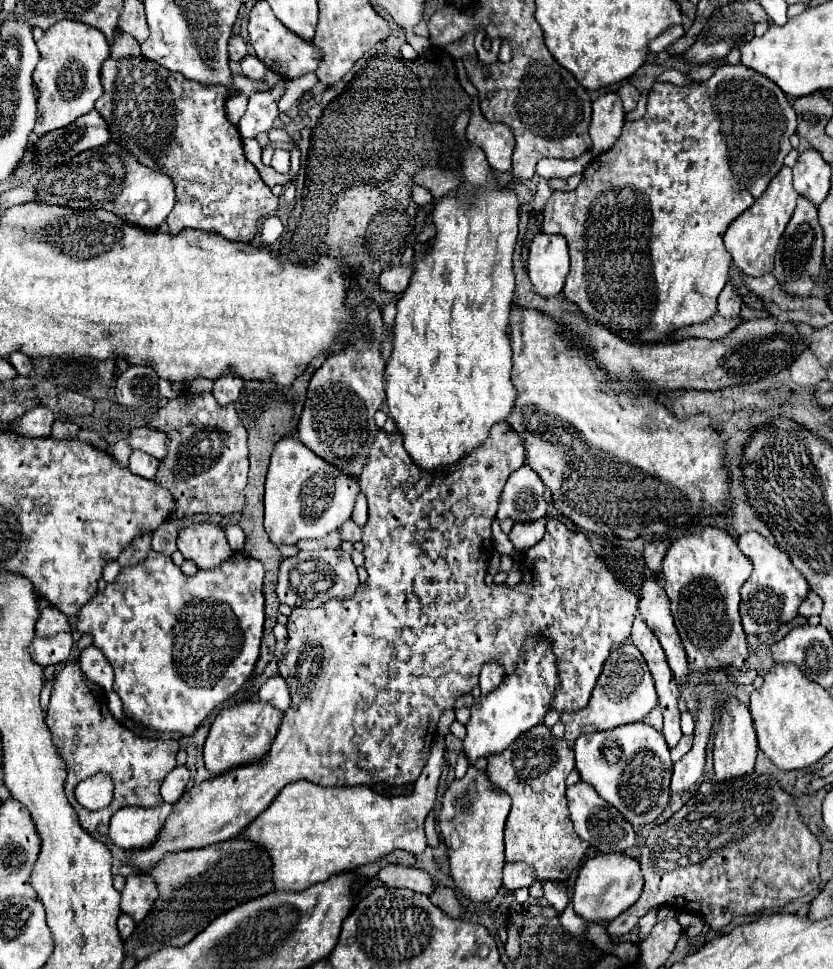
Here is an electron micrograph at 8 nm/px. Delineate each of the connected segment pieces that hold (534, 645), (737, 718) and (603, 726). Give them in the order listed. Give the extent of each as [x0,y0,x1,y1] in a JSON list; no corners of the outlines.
[[463,640,557,764],[713,700,757,782],[561,642,657,746]]

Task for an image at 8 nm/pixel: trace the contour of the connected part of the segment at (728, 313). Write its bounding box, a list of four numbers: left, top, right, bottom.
[719,282,743,318]

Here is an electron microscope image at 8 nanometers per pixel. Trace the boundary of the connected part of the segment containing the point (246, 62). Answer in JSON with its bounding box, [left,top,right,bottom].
[241,54,267,80]

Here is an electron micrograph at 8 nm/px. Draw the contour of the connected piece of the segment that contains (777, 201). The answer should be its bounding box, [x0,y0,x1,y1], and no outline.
[725,166,799,276]

